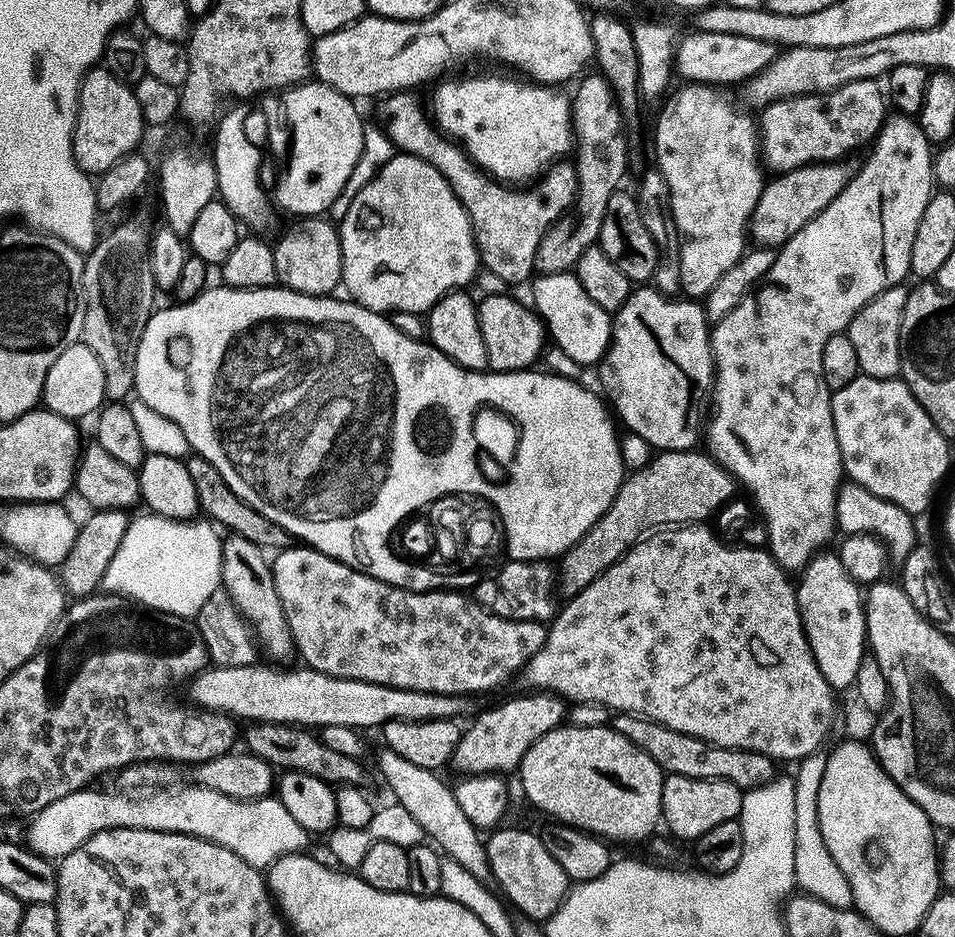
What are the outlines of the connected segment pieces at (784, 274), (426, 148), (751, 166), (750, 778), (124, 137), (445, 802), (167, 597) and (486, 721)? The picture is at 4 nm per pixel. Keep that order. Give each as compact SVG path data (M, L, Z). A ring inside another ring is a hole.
M892 114L884 121L884 126L874 143L871 145L872 153L868 156L868 161L864 164L864 169L857 171L853 175L852 181L842 190L839 198L806 230L794 234L790 242L779 249L774 266L766 278L762 278L760 283L745 296L744 300L722 322L712 328L712 357L716 359L716 378L714 381L714 400L716 396L716 413L711 413L706 424L706 444L707 451L713 460L717 460L733 478L741 485L748 487L750 495L756 499L756 508L761 512L762 522L768 528L768 548L772 557L779 562L784 571L789 574L803 573L804 569L825 551L824 548L832 540L832 535L837 535L838 527L836 521L836 502L839 498L840 490L846 480L844 471L844 459L838 446L838 434L834 430L834 414L832 413L833 392L828 389L826 382L822 378L822 353L826 350L826 342L835 336L843 336L854 322L856 315L878 294L882 294L891 288L899 288L905 283L904 279L909 279L912 270L912 247L914 238L918 238L918 226L922 226L922 218L926 214L926 206L930 206L937 187L936 170L934 167L934 146L926 138L926 134L919 126L919 123L911 116L903 114Z
M395 93L384 103L384 114L390 119L386 133L395 147L419 160L429 160L448 180L454 194L462 202L466 214L472 219L476 246L480 249L483 267L504 278L509 286L524 284L533 279L535 255L544 234L551 230L573 207L577 200L577 165L560 162L539 181L540 196L532 190L513 190L492 179L476 167L468 153L455 142L441 138L413 93Z
M688 84L684 86L681 92L673 91L667 97L668 105L660 112L660 121L656 124L656 160L658 170L666 178L666 186L670 186L670 198L672 199L672 220L676 223L676 234L680 244L680 260L681 260L681 289L683 295L688 298L707 298L710 290L714 290L714 286L718 286L722 274L726 274L726 270L730 270L735 264L744 257L744 253L750 244L750 221L754 210L758 206L758 202L764 193L766 183L765 169L762 167L761 159L761 141L758 139L757 121L751 120L748 116L743 116L736 109L736 104L727 96L727 91L721 90L716 86L707 84Z
M620 714L615 720L614 730L625 736L631 744L638 746L638 750L654 758L654 762L658 762L658 766L666 774L695 780L725 780L734 782L742 790L764 787L778 776L777 765L771 756L747 752L741 748L723 748L690 734L678 734L678 730L670 730L644 716Z
M103 66L89 72L80 88L80 113L76 119L76 133L72 135L76 165L89 176L99 178L106 170L118 166L118 162L122 162L139 149L136 147L143 142L144 132L146 133L146 125L142 118L142 106L138 106L135 91L129 85L118 82L118 78L114 78L114 74L110 74Z
M387 750L381 752L380 772L384 775L389 790L396 795L395 803L404 807L415 822L418 822L425 837L447 859L461 864L484 885L493 885L495 880L490 870L485 841L478 829L470 822L470 818L462 814L462 806L458 806L453 785L451 783L448 785L440 772L431 772L422 766L414 766L414 762L406 762L406 758L398 758L398 754L393 752Z
M145 514L131 521L128 533L122 539L122 544L118 548L113 561L110 562L109 569L106 570L103 581L103 591L105 593L122 596L130 600L135 600L136 603L144 605L145 608L153 608L155 612L169 612L171 616L183 616L185 618L199 617L202 606L206 606L206 602L212 597L215 592L221 591L224 582L224 540L215 532L217 529L211 523L198 524L199 522L185 522L183 520L168 520L166 517L157 516L155 514Z
M551 693L524 694L522 698L510 700L498 708L484 713L470 728L461 735L461 740L453 756L453 769L457 769L462 776L495 775L515 773L523 762L526 754L543 736L557 731L567 719L568 706L565 701Z

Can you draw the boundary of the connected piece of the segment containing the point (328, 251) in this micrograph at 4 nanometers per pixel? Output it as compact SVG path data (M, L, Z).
M304 218L281 238L280 241L275 241L276 249L276 266L277 266L277 281L283 287L289 288L291 292L300 292L303 296L322 296L325 298L331 297L332 292L337 287L338 289L344 282L344 259L342 258L342 242L337 225L328 218Z

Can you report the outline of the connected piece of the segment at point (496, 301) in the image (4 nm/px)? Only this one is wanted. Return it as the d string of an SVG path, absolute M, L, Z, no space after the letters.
M502 294L483 299L478 306L479 324L486 342L489 369L496 372L523 372L533 369L548 344L540 340L545 323L533 310L529 310L511 295Z

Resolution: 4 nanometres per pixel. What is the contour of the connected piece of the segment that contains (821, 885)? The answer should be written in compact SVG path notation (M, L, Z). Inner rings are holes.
M819 752L808 756L799 763L800 768L798 774L795 775L795 798L796 798L796 828L795 828L795 878L797 887L805 894L818 898L820 901L826 902L827 905L834 906L836 909L851 909L853 907L854 898L851 886L845 878L842 870L836 864L832 854L830 854L824 838L822 838L820 830L820 822L818 816L818 796L820 796L820 788L822 780L824 780L825 770L827 768L828 756Z

